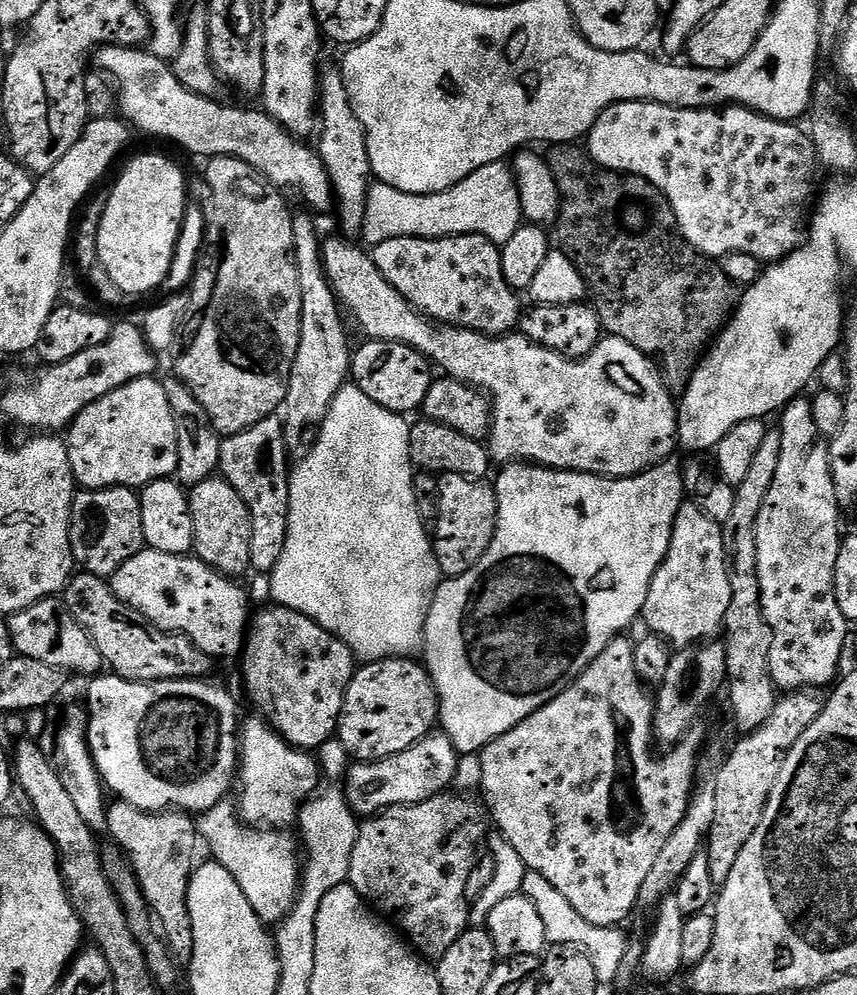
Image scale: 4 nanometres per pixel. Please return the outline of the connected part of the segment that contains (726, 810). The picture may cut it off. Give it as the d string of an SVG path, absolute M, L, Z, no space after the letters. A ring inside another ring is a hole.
M802 688L781 695L770 718L766 718L766 722L762 722L762 726L752 732L741 735L732 753L729 751L725 755L724 763L718 770L718 802L714 809L714 826L706 837L708 873L713 884L722 885L726 878L730 878L730 870L734 870L734 862L738 862L742 846L750 842L750 834L754 834L754 830L758 830L758 822L762 822L768 795L770 790L774 790L774 782L778 782L782 762L788 757L794 742L798 742L814 718L818 718L824 709L825 699L825 693L818 688Z

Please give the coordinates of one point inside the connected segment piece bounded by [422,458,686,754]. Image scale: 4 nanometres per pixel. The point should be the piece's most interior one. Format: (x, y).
(572, 558)

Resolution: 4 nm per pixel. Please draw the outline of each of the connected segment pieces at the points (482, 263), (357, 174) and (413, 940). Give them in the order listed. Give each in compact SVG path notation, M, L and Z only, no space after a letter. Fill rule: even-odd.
M466 234L465 236L443 236L437 240L423 240L421 236L407 236L406 238L390 238L386 242L375 245L375 247L371 249L370 255L374 266L378 266L380 272L390 274L391 282L399 292L411 294L413 297L428 296L428 308L426 307L428 319L435 320L437 324L451 324L454 328L469 328L475 332L484 332L488 336L502 336L511 333L513 329L519 325L522 307L520 308L520 300L516 297L519 296L517 289L511 288L506 282L506 274L502 274L500 249L501 245L490 242L485 236L475 236L474 234Z
M325 67L320 78L318 97L318 151L326 166L326 174L332 183L335 207L340 207L340 224L348 232L359 233L364 227L368 185L374 177L370 166L370 154L366 150L366 134L354 106L350 106L350 94L346 94L346 82L339 67Z
M441 794L430 798L426 802L403 804L397 808L388 808L384 812L377 812L375 816L367 817L360 825L358 842L354 842L354 854L350 854L350 874L348 875L348 883L351 884L357 894L362 897L365 904L375 909L381 917L391 921L406 937L407 943L411 945L423 959L429 962L440 960L442 954L446 954L446 950L450 950L450 946L454 946L454 942L458 942L458 938L470 926L470 900L469 898L467 900L464 895L468 892L468 879L471 878L472 867L476 864L476 844L482 843L483 845L490 832L489 825L486 823L485 809L481 807L477 801L476 805L472 800L459 800L458 797L452 795L453 794Z

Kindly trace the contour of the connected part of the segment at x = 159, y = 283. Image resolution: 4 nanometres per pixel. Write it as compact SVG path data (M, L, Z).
M140 156L125 166L96 228L96 256L118 291L144 296L163 286L176 256L187 200L184 172L174 161L164 156Z

